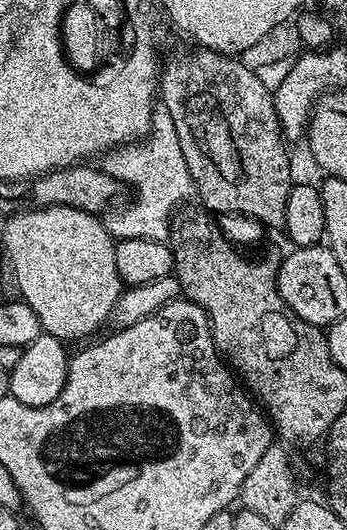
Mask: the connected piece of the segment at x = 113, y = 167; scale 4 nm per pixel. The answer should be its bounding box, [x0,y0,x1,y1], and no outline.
[100,108,195,242]

